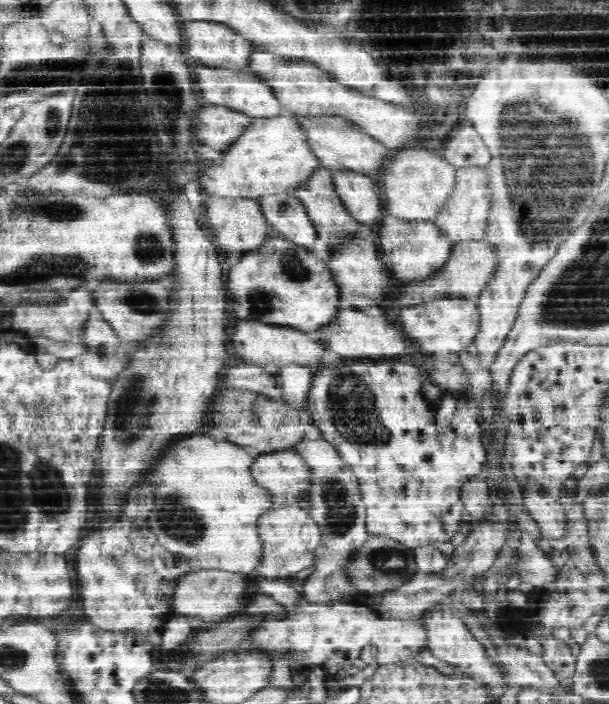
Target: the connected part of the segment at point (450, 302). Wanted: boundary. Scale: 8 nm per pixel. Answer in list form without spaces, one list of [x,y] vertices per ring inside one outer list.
[[[461,296],[434,297],[416,304],[399,308],[395,312],[408,338],[414,340],[425,353],[436,361],[450,362],[451,353],[460,353],[475,342],[480,330],[480,305],[478,298],[467,299]]]

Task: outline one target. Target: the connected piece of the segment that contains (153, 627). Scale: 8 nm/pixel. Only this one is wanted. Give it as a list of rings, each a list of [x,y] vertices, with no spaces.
[[[124,516],[122,522],[118,520],[115,523],[108,524],[108,530],[105,530],[104,534],[92,533],[92,536],[88,538],[88,542],[81,543],[84,543],[84,546],[82,546],[80,552],[78,552],[80,558],[78,558],[76,570],[78,570],[78,578],[80,580],[81,596],[84,598],[84,610],[86,610],[84,616],[86,619],[100,630],[133,636],[133,640],[137,640],[140,644],[146,644],[151,650],[154,650],[154,652],[160,652],[160,650],[162,650],[162,634],[164,634],[166,622],[170,620],[172,614],[176,614],[176,612],[174,612],[174,592],[176,592],[176,588],[178,588],[180,578],[184,578],[184,575],[192,572],[189,564],[181,557],[173,555],[160,544],[156,533],[152,532],[152,527],[150,527],[150,523],[148,523],[146,518],[144,518],[142,522],[136,522],[134,518],[126,518],[126,516]]]

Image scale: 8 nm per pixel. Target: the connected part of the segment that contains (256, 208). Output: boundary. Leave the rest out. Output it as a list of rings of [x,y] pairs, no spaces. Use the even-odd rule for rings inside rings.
[[[211,195],[205,198],[205,212],[208,226],[222,248],[226,250],[256,250],[264,245],[275,233],[263,210],[263,203],[255,198],[234,198],[231,196]]]

